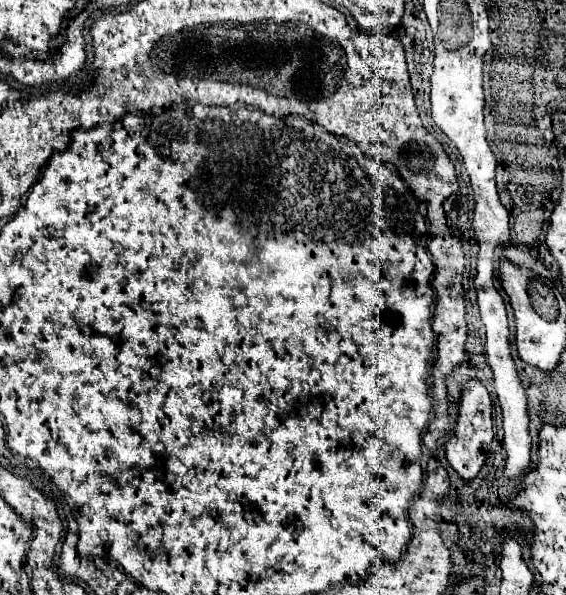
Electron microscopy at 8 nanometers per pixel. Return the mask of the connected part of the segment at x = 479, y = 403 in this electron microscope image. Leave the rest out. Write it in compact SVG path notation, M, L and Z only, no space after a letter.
M468 380L462 396L460 396L460 406L458 406L458 422L454 428L454 436L446 442L446 460L450 466L468 482L472 480L478 470L484 466L486 452L492 444L494 430L492 430L492 402L488 396L488 390L480 380Z

